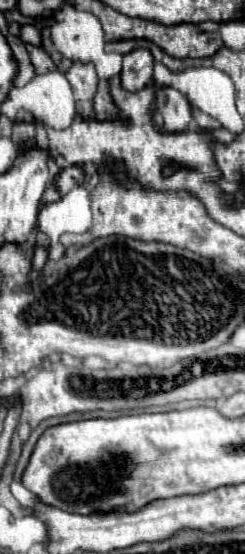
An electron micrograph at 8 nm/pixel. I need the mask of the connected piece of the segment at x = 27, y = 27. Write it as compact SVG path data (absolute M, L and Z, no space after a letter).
M23 24L21 26L21 40L23 42L29 42L29 44L33 44L33 46L41 46L41 36L39 36L39 30L35 28L35 26L31 26L31 24Z

